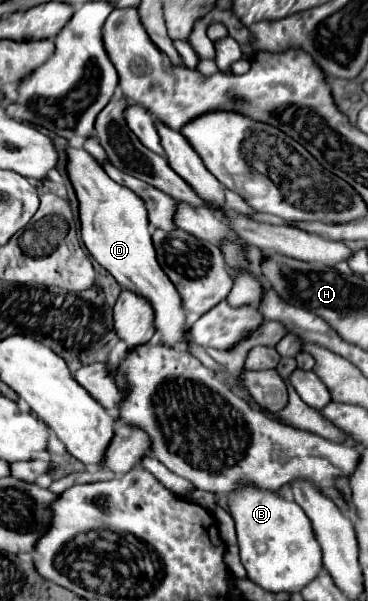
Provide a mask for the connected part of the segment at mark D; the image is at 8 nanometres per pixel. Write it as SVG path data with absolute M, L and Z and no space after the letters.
M66 148L66 156L66 172L78 198L80 232L84 246L98 260L98 264L104 266L118 280L122 288L130 288L132 292L150 298L156 312L158 332L162 334L164 344L186 342L188 324L182 310L182 300L156 260L156 250L148 230L148 216L142 198L130 188L124 188L118 182L110 180L104 168L86 150Z

